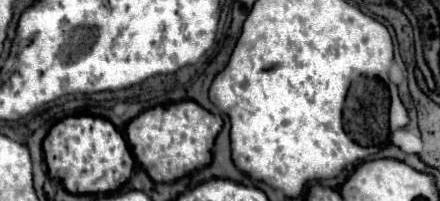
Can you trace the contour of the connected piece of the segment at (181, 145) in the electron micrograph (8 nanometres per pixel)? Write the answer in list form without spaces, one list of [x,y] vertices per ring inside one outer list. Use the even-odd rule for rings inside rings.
[[[178,101],[142,111],[126,125],[126,141],[134,157],[156,183],[172,183],[210,163],[214,139],[222,129],[222,117],[202,109],[196,101]]]

